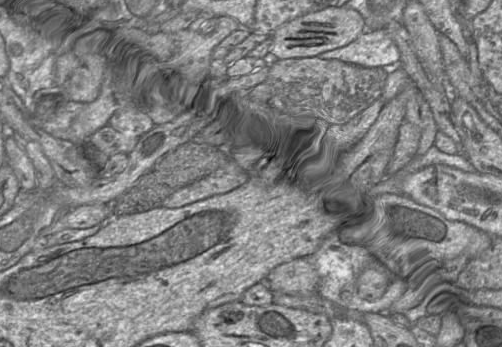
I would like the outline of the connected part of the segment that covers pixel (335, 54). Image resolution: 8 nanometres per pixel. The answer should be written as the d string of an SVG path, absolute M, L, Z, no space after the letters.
M385 29L363 32L349 44L317 57L319 60L338 60L363 67L381 67L387 73L388 69L400 64L400 52Z

